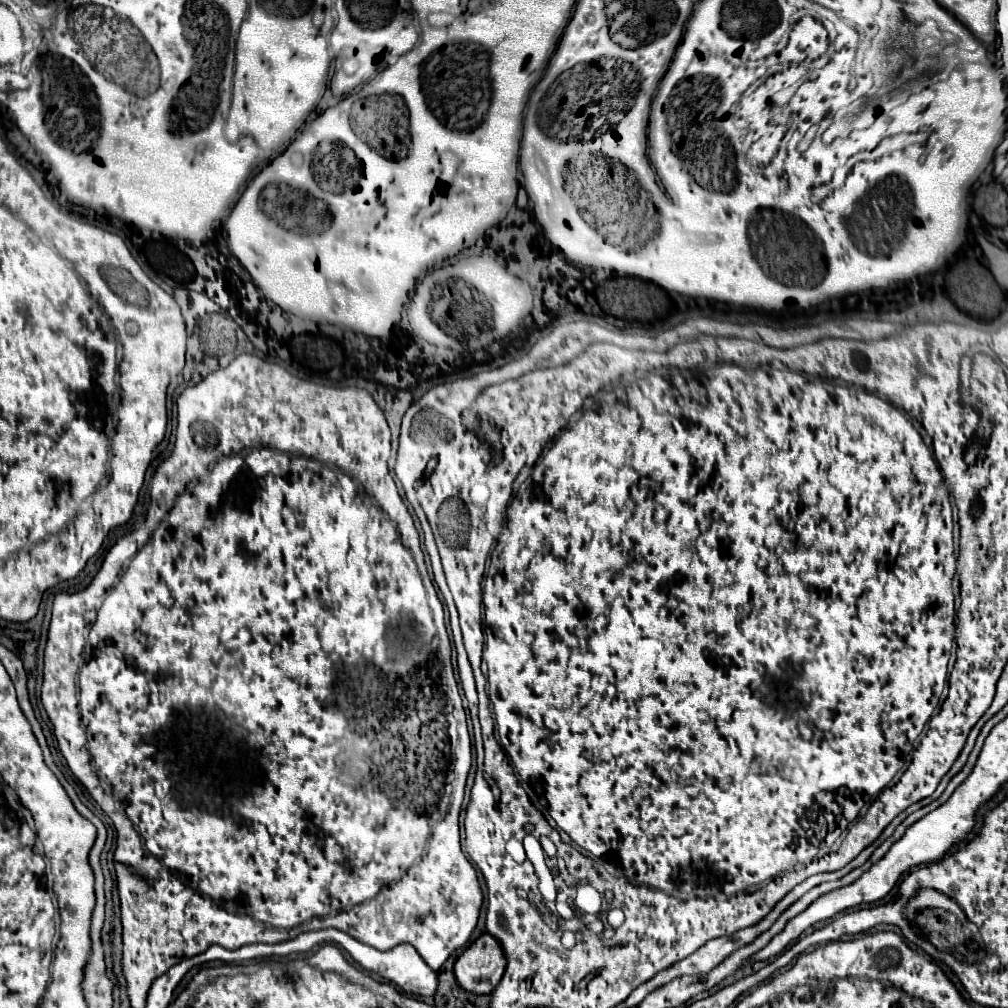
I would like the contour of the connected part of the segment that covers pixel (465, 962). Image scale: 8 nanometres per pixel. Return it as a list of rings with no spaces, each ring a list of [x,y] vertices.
[[[484,933],[456,959],[454,975],[464,991],[488,995],[502,979],[504,967],[506,959],[500,945],[494,941],[494,937]]]

